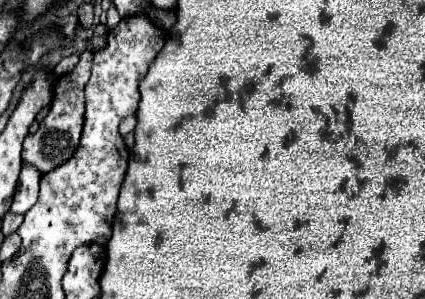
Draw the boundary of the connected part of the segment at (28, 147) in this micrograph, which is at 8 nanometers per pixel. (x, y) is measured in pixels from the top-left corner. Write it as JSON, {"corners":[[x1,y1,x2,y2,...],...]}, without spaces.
{"corners":[[84,50,80,54,80,62,76,64,76,68,72,72,60,76,60,80,54,82,48,116,40,122,38,132,28,134,24,140,22,162,38,168,38,172,42,176,48,174,52,168,58,168,60,164,70,160,74,156,76,148,80,146,80,136,82,136,82,128,84,128,84,86,90,78,90,66,92,66,92,52]]}

